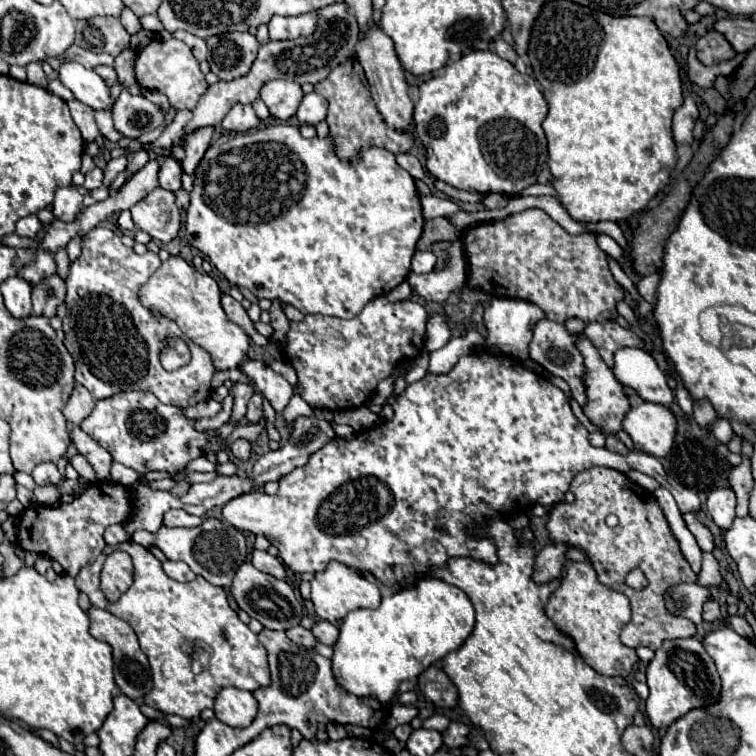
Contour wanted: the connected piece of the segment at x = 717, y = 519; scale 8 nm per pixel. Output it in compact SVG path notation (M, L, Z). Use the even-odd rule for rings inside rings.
M716 489L708 495L706 509L712 517L712 521L722 529L728 531L732 521L734 521L734 507L736 507L736 495L732 489Z

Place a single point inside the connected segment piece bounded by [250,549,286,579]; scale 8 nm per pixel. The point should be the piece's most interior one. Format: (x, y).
(261, 560)

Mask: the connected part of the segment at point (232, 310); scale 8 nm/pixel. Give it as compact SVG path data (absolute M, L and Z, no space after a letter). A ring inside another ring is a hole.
M224 293L224 295L222 295L222 309L226 311L228 319L230 319L230 321L234 321L238 327L242 327L242 329L246 331L246 335L248 335L254 343L258 343L258 345L268 345L268 339L266 339L266 337L262 337L260 333L256 333L254 323L250 321L248 313L244 311L244 307L242 307L238 301L234 301L228 293Z

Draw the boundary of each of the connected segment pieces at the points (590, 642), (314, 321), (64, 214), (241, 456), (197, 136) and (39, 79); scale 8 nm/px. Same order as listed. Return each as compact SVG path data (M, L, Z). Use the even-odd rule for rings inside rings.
M588 561L568 565L562 585L548 599L546 613L564 633L576 641L578 653L592 669L608 677L628 677L634 663L638 661L636 651L620 641L620 631L632 615L630 601L624 593L600 583L594 567Z
M386 297L372 299L354 319L306 315L302 321L292 321L284 343L284 355L298 373L302 399L314 409L330 409L330 411L364 405L372 397L376 385L382 379L386 379L396 369L398 363L402 363L404 359L414 359L424 349L426 321L428 315L422 305L414 301L390 303Z
M58 187L54 193L52 211L56 219L60 221L72 221L76 213L82 209L82 195L76 191L76 187Z
M236 439L230 445L230 457L236 461L248 461L250 459L250 443L246 439Z
M200 127L196 131L190 131L186 137L184 137L184 151L186 151L186 157L182 161L182 169L192 175L196 165L200 163L202 155L206 153L208 145L210 145L210 139L212 139L212 133L214 129L212 127Z
M28 63L26 73L28 73L28 79L26 79L28 83L38 85L38 87L46 87L46 75L44 75L40 63Z

